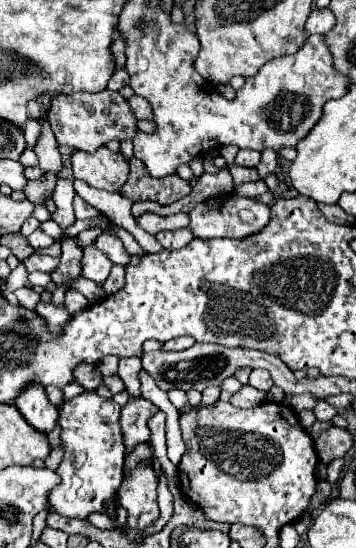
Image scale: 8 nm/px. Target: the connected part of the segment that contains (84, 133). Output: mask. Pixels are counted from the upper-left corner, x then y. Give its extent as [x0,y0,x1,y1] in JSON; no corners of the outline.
[48,90,138,154]

